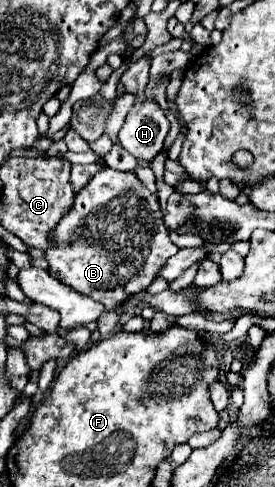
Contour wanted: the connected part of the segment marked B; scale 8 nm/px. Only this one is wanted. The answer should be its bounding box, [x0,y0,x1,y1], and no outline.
[45,168,179,312]

